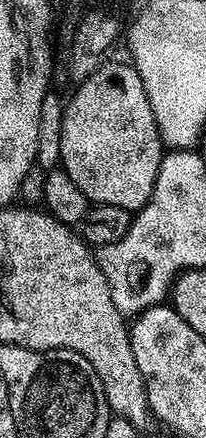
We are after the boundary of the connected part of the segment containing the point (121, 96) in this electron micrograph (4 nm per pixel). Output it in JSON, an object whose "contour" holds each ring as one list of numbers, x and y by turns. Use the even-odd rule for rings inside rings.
{"contour":[[109,62,75,87,76,93,69,98,60,120,59,167,70,174,74,186,92,204,122,206,135,214,146,206,154,190,160,159,166,151,142,78,131,63]]}

